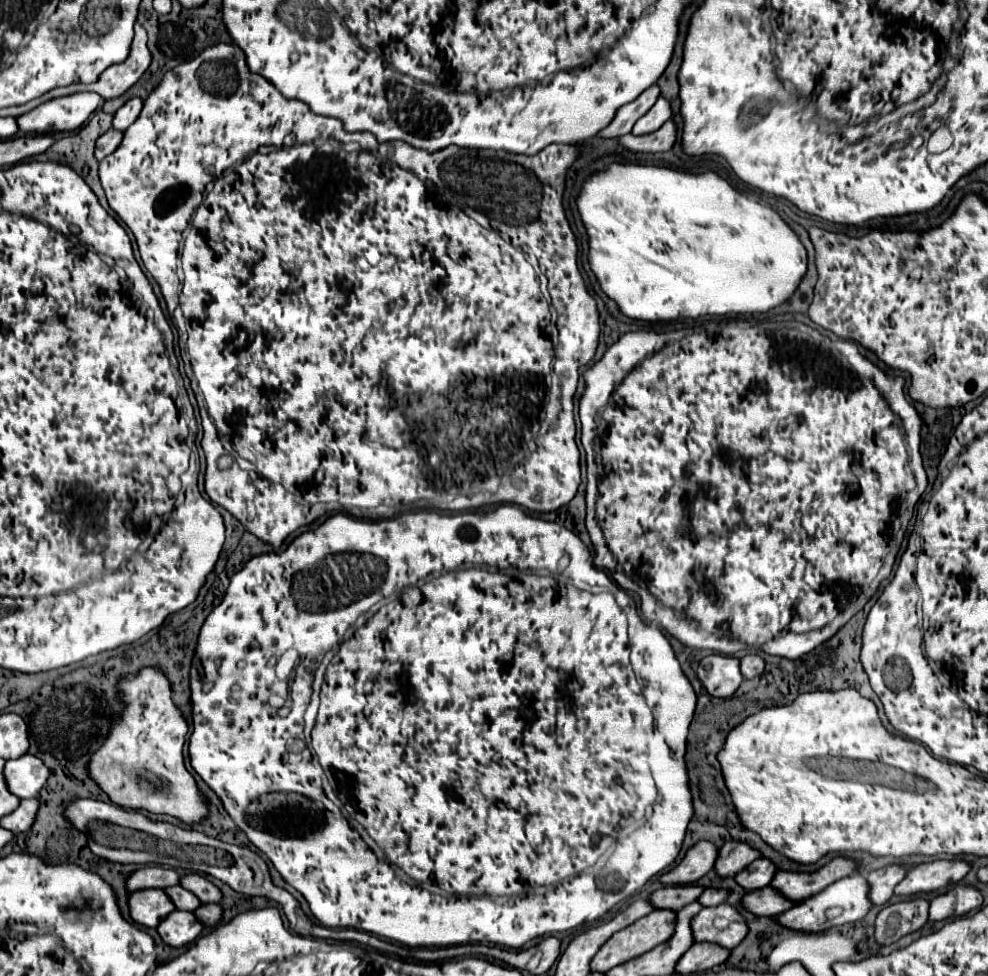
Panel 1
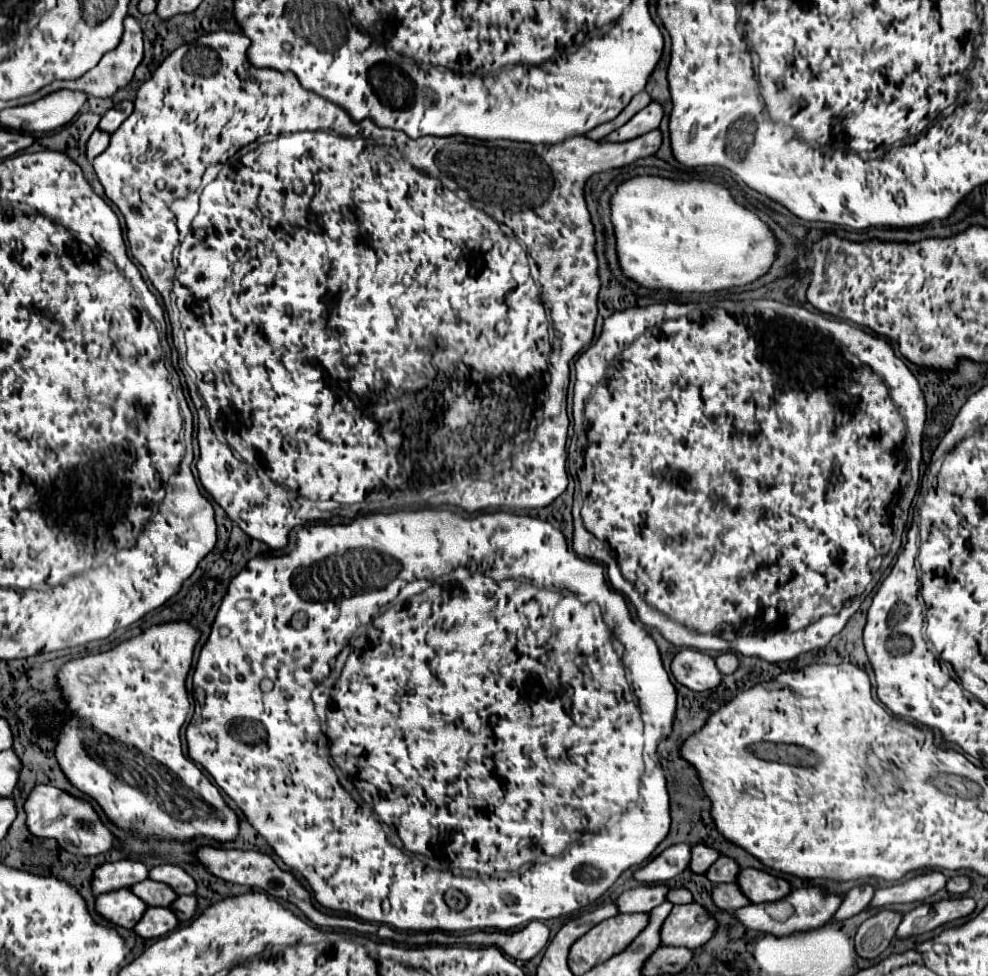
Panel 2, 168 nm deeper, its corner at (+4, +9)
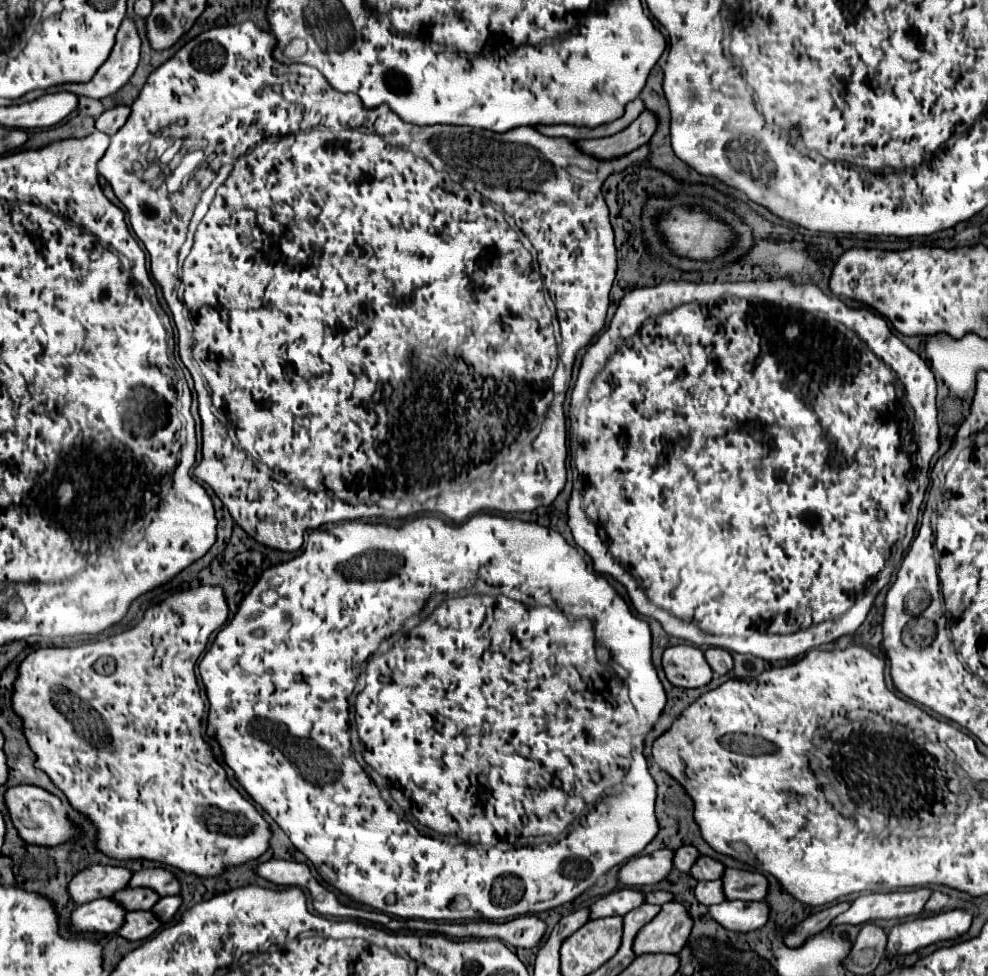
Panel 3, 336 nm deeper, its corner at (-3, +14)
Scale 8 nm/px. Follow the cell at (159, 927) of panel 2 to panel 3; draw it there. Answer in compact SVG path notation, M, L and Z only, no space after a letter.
M150 910L144 912L128 912L124 928L118 930L120 936L128 940L146 940L162 926L158 916L152 916Z

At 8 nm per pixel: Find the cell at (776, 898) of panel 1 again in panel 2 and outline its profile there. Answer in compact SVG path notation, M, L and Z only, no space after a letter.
M735 883L715 885L713 891L711 891L711 899L723 911L733 911L733 909L739 909L739 907L749 905L749 901L745 901L745 897L741 895L741 891L737 889Z

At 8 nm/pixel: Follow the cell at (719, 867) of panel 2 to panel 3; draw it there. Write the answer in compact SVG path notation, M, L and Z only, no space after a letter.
M700 856L692 866L690 874L696 880L720 880L720 876L724 874L724 864L710 856Z

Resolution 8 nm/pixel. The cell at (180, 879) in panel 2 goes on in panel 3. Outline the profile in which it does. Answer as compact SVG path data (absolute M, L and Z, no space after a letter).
M146 868L140 872L134 872L128 886L146 886L156 890L160 896L174 896L180 894L180 880L168 870L168 868Z

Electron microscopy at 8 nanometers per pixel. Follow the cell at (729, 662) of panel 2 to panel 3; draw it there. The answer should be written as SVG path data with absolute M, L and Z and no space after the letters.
M708 648L708 650L704 652L704 656L706 656L708 664L712 666L712 670L714 670L716 674L720 674L720 676L732 672L732 668L734 668L734 660L732 660L732 656L730 656L728 650Z

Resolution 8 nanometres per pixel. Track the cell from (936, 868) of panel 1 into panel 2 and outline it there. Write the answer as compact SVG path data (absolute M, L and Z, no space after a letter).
M933 871L929 875L919 875L899 885L877 889L867 909L881 909L881 907L903 905L903 903L923 903L931 895L935 895L939 889L943 889L945 881L947 877L943 873Z

